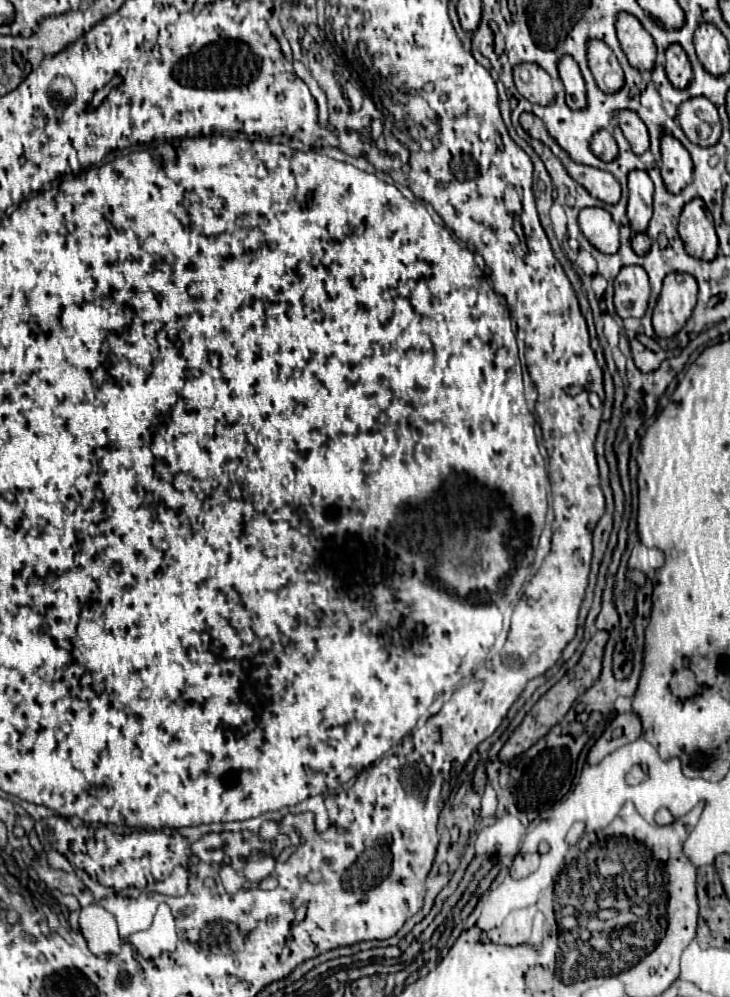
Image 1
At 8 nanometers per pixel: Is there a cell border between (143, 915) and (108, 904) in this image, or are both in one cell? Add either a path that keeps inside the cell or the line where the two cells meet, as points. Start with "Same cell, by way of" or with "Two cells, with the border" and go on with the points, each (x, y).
Same cell, by way of (125, 913)

